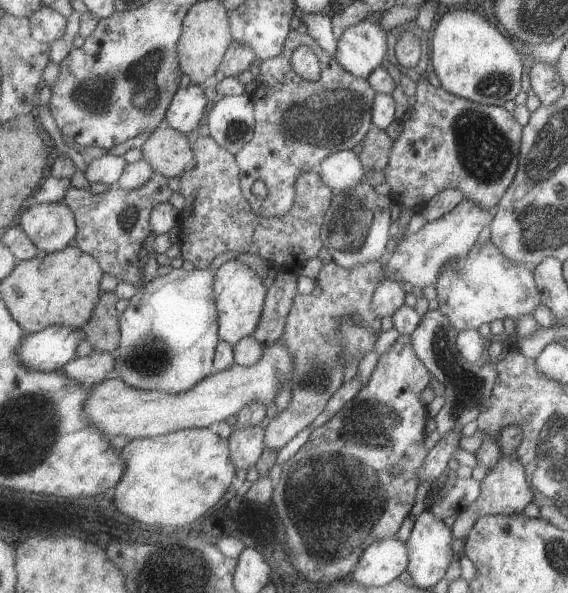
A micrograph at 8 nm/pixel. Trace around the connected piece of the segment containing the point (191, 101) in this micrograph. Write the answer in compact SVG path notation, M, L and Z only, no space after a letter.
M192 83L181 88L168 113L167 125L186 134L199 129L206 116L208 104L210 104L210 100L202 86Z

